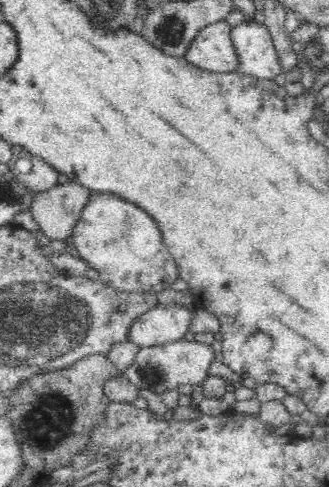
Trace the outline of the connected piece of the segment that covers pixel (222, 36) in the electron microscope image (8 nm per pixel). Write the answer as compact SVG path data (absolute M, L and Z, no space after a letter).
M230 17L208 25L188 48L186 60L193 66L220 74L240 71L240 57L232 41L234 23Z

